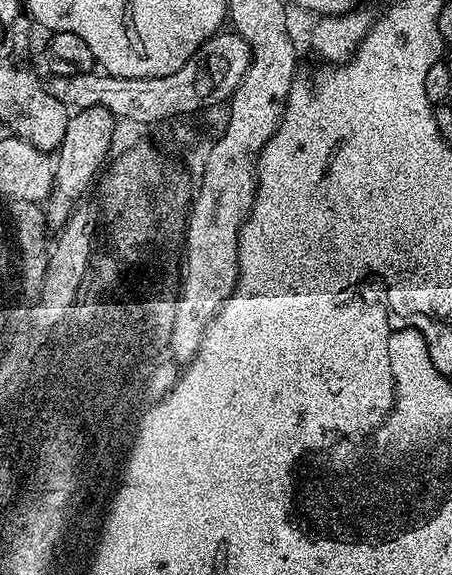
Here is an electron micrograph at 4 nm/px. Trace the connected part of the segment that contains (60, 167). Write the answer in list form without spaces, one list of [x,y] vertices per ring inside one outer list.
[[[105,107],[83,108],[70,113],[65,135],[61,141],[59,153],[55,158],[53,191],[50,192],[49,197],[43,203],[45,224],[50,231],[60,232],[64,228],[71,212],[78,206],[79,199],[82,199],[79,197],[88,190],[97,169],[104,162],[106,165],[115,141],[113,129],[117,125],[119,125],[118,119]]]

